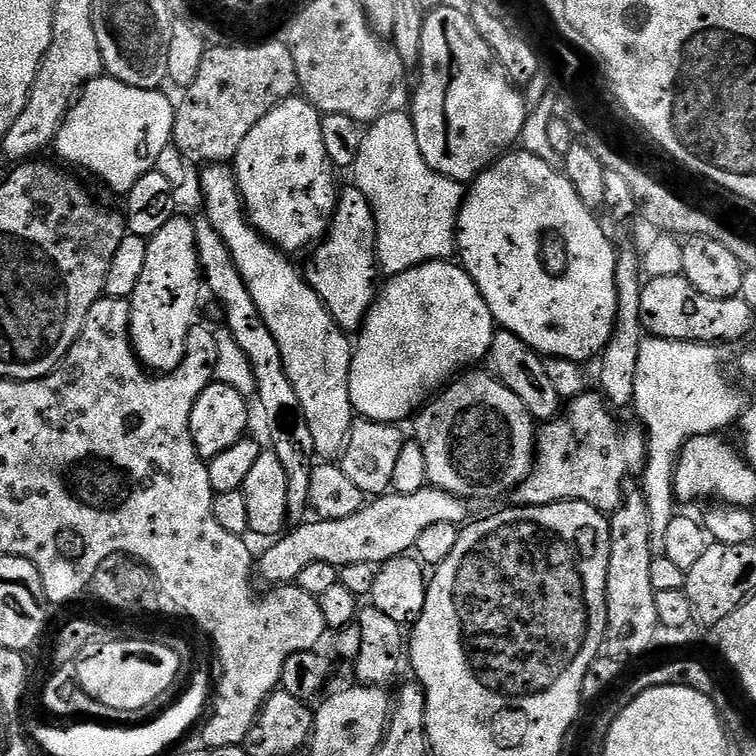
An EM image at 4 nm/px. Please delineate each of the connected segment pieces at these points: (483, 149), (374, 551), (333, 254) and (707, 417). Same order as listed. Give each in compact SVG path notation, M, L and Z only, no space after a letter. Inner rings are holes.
M447 6L433 8L424 17L419 74L420 85L410 107L414 134L418 134L418 150L422 150L422 158L430 170L467 185L519 141L529 113L523 91L513 84L482 34L472 25L467 11Z
M431 486L418 490L415 494L387 494L369 499L358 514L341 520L313 519L313 524L300 522L296 528L285 531L264 553L258 556L258 576L265 580L265 585L279 586L296 581L302 569L310 562L330 562L342 569L354 562L370 562L381 565L387 560L411 553L415 549L422 530L434 526L437 522L450 522L460 526L469 519L469 501L450 494L441 488Z
M349 186L348 189L339 193L336 209L332 215L332 225L328 227L328 233L324 239L315 245L312 256L312 276L310 272L310 283L312 289L322 298L326 310L334 318L338 327L345 332L352 334L363 325L365 316L371 310L372 304L378 295L378 283L376 279L382 276L382 273L376 263L376 223L374 222L374 210L362 194L362 190L355 186Z
M649 339L638 350L638 378L634 378L634 398L632 404L640 415L639 423L646 433L648 441L648 463L642 473L642 491L646 498L646 506L650 510L650 546L653 556L663 556L666 529L670 526L670 518L677 515L678 499L675 494L673 476L676 462L688 440L700 435L720 434L739 421L746 407L746 399L724 377L724 368L720 365L721 349L715 344L699 344L698 342L678 342L677 340Z

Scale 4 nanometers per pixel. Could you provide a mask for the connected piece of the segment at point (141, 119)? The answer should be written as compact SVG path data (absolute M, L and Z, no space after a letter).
M107 74L97 76L84 85L56 131L54 149L61 156L59 159L65 165L73 164L68 165L73 169L85 168L86 171L93 172L102 183L108 184L110 191L126 194L132 189L134 182L142 178L142 174L153 171L159 165L156 163L159 162L160 155L172 144L176 109L173 101L168 101L162 93L163 91L154 88L126 86L126 82L118 82Z

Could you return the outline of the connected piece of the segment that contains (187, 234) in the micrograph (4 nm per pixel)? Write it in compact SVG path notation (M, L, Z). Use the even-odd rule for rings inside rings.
M177 214L158 230L158 234L147 237L146 266L142 270L142 278L138 278L138 286L134 286L134 294L130 297L132 313L130 314L130 334L132 348L145 369L152 374L172 372L184 357L184 348L188 344L190 330L197 323L196 307L200 304L200 288L202 292L202 269L196 245L196 226L183 214Z

